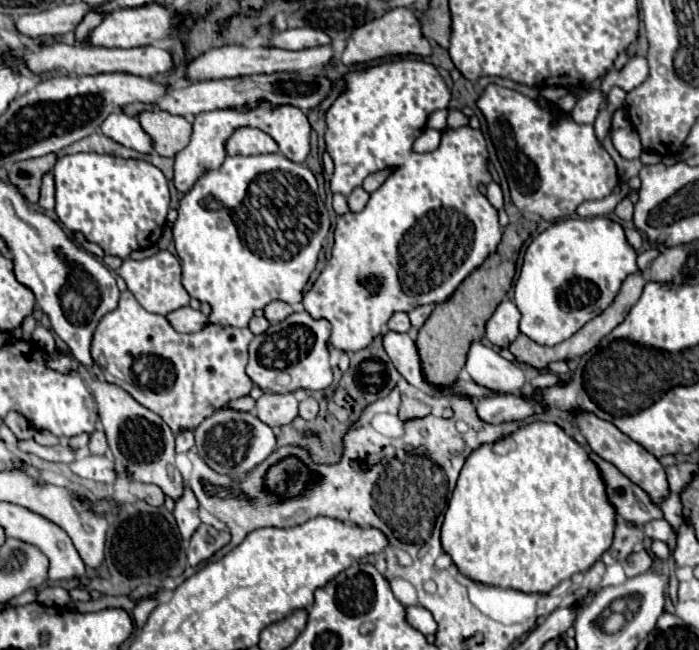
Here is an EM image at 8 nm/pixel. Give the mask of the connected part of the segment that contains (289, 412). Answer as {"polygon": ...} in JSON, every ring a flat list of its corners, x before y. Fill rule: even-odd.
{"polygon":[[264,392,258,400,256,400,256,416,266,422,268,426,286,426,290,424,296,416,298,416,298,400,292,396,292,394,272,394,272,392]]}

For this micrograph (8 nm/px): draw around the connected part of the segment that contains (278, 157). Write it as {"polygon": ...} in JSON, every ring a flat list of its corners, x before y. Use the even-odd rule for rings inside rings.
{"polygon":[[260,154,260,156,226,156,224,164,218,170,212,170,208,174,204,174,180,200,178,206,178,218,174,222,174,244,176,244,176,252,182,260,182,284,186,288,186,292,196,298,196,300,206,300,212,306,210,312,210,322,212,324,222,324,222,326,236,326,236,328,246,328,254,310,264,308,268,302,272,300,282,300,288,304,300,304,302,302,302,290,312,274,312,270,316,268,316,260,322,248,322,242,326,238,330,230,330,218,328,218,328,210,324,206,324,202,320,200,318,194,318,184,314,174,310,172,310,168,296,164,292,160,288,160,282,154]]}

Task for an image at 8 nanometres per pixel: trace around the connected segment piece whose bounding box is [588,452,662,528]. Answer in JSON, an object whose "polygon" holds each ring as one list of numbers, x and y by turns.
{"polygon":[[588,452,588,458,600,470,600,476,606,486,608,502,614,506,616,514,624,522,628,522,630,526,642,528,642,524,662,518,662,510,650,502,648,494,632,480,628,480,614,464,606,462,596,452]]}

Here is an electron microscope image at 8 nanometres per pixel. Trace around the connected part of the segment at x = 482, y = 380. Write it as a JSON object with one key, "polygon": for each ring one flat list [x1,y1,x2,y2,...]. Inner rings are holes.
{"polygon":[[474,342,468,352,466,370,472,380,494,392,518,392,526,386,526,376,514,362,502,358,494,348]]}

